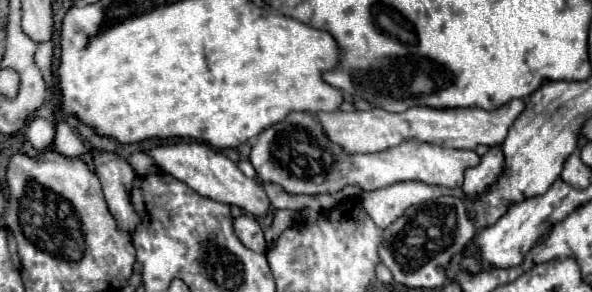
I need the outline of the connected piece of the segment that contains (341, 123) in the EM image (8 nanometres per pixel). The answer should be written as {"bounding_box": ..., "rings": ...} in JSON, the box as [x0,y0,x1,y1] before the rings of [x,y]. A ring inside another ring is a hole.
{"bounding_box":[317,100,525,154],"rings":[[[511,100],[495,110],[483,110],[483,108],[449,108],[449,110],[435,110],[427,106],[413,106],[407,108],[401,114],[387,112],[383,108],[371,108],[365,112],[317,112],[319,122],[325,128],[325,134],[343,146],[349,154],[367,154],[367,152],[379,152],[391,146],[397,146],[399,142],[407,138],[415,138],[421,142],[429,142],[443,148],[453,150],[475,150],[477,146],[499,146],[515,118],[525,110],[525,100]]]}

